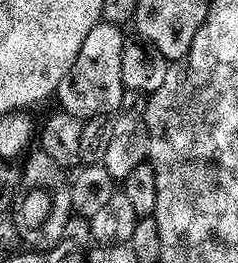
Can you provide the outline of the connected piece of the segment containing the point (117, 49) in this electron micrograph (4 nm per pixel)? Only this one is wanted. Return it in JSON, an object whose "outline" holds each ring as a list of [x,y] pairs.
{"outline":[[[102,21],[89,29],[69,73],[61,77],[57,100],[62,110],[86,121],[98,115],[114,116],[122,108],[125,90],[121,81],[121,49],[125,38],[123,31],[124,28],[118,23]]]}

